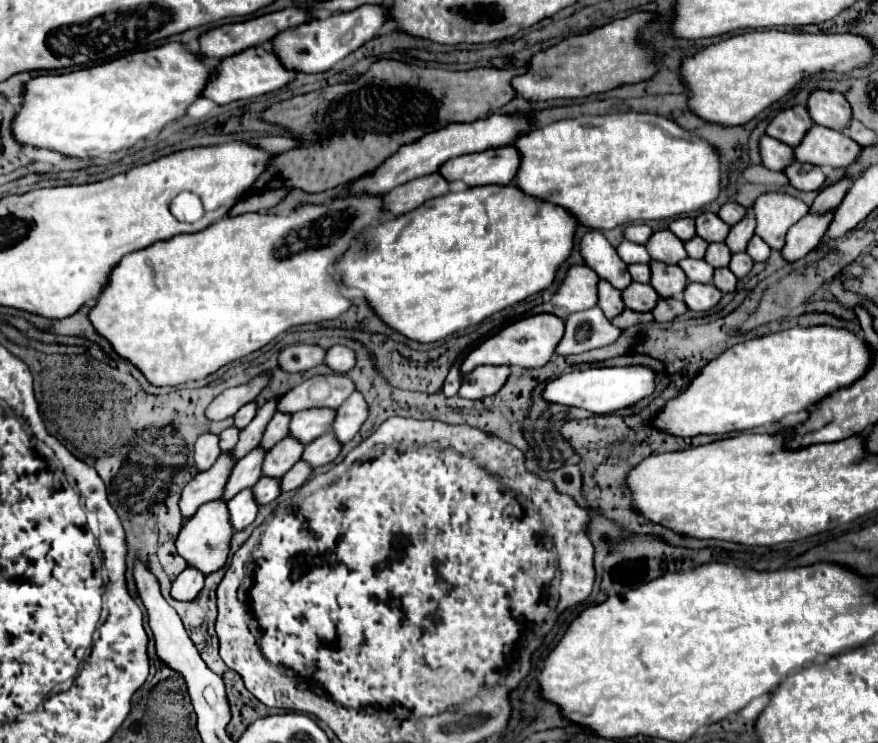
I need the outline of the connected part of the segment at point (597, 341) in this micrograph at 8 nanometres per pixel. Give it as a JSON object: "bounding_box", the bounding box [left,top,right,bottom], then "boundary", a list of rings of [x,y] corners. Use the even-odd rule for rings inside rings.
{"bounding_box":[557,307,621,355],"boundary":[[[599,307],[573,313],[565,319],[565,335],[559,341],[557,355],[577,355],[591,349],[611,345],[621,335],[621,329],[611,325]]]}

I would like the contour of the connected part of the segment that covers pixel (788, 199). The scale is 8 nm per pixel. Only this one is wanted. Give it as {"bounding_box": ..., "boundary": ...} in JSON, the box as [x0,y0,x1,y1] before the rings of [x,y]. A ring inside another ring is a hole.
{"bounding_box":[755,191,809,249],"boundary":[[[769,191],[757,197],[757,229],[755,233],[771,247],[783,249],[785,235],[791,225],[809,213],[809,207],[789,193]]]}

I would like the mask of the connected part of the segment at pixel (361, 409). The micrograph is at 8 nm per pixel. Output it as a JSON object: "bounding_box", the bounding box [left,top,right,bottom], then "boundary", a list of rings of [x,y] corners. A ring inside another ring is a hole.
{"bounding_box":[331,393,367,443],"boundary":[[[351,393],[335,411],[331,431],[339,443],[347,443],[355,437],[365,419],[367,419],[367,403],[363,401],[363,395]]]}

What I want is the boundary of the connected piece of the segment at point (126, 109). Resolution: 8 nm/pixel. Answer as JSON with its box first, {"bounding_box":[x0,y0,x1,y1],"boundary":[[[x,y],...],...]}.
{"bounding_box":[11,43,211,159],"boundary":[[[165,43],[161,47],[153,47],[147,51],[139,51],[139,53],[125,53],[112,61],[105,62],[103,65],[91,67],[91,69],[81,69],[81,71],[73,71],[73,73],[65,73],[65,75],[39,75],[29,79],[23,85],[23,103],[21,109],[15,113],[15,119],[11,123],[11,133],[13,139],[21,145],[29,145],[29,147],[37,147],[37,149],[49,149],[49,151],[57,151],[65,157],[75,157],[75,159],[87,159],[87,157],[101,157],[103,153],[115,153],[121,149],[129,149],[133,147],[139,139],[151,135],[151,133],[159,133],[165,125],[173,123],[177,117],[185,115],[185,109],[199,99],[199,89],[203,89],[203,85],[207,83],[207,77],[211,77],[211,67],[203,63],[203,59],[191,51],[181,49],[179,43]]]}

